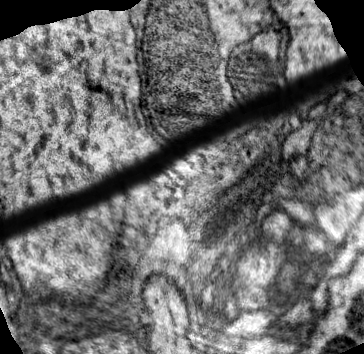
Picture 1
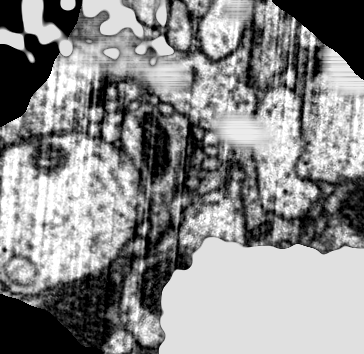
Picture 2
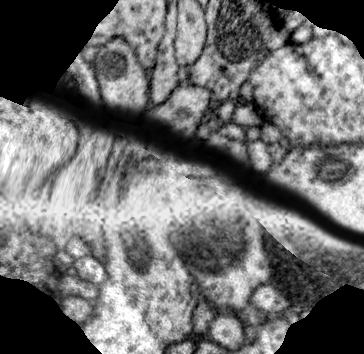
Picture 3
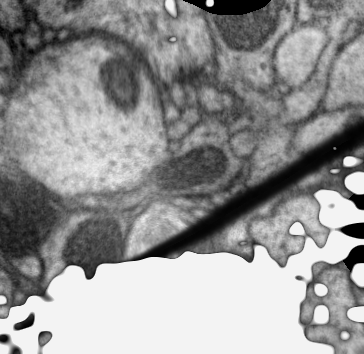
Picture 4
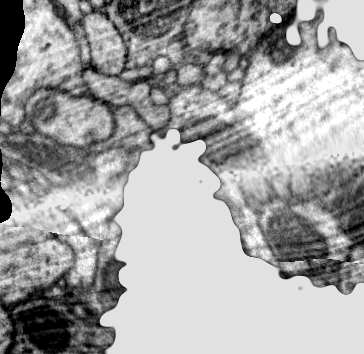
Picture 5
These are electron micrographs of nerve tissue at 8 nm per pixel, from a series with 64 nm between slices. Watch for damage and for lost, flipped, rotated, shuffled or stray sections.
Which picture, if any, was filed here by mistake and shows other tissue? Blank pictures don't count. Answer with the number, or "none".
1

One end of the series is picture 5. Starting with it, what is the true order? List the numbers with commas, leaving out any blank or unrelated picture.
5, 4, 3, 2

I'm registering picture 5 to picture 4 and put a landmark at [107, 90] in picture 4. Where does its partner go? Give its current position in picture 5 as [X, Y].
[293, 52]

